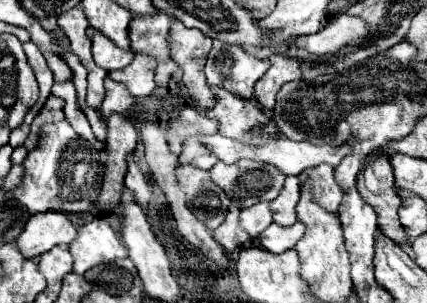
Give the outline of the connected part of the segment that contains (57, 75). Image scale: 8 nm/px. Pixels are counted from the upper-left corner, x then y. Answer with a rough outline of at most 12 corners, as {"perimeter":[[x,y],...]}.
{"perimeter":[[46,49],[46,61],[54,73],[56,81],[72,79],[66,61],[48,53]]}

